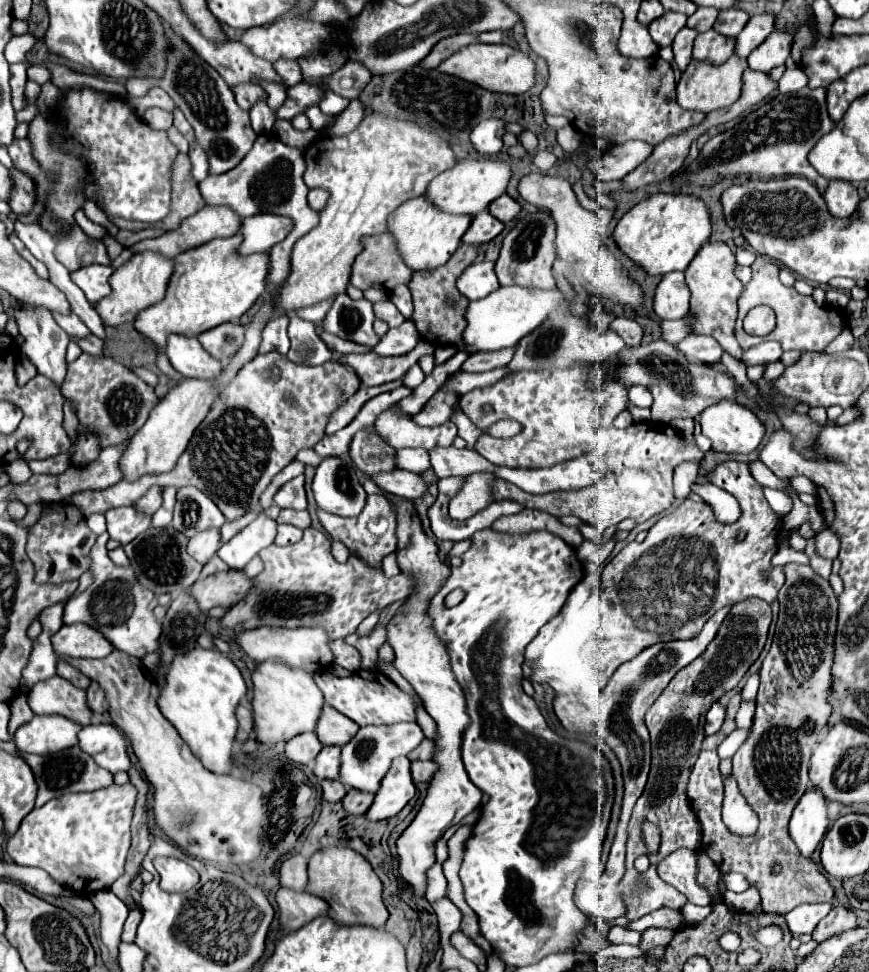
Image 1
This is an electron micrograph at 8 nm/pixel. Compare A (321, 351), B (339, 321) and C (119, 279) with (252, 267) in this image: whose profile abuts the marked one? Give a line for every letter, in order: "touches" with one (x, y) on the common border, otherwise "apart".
A: apart
B: apart
C: touches (164, 294)

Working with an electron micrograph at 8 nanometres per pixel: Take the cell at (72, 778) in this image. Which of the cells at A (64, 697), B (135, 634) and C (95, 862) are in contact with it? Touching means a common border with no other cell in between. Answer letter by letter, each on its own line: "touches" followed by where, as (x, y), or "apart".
A: apart
B: apart
C: touches (74, 792)

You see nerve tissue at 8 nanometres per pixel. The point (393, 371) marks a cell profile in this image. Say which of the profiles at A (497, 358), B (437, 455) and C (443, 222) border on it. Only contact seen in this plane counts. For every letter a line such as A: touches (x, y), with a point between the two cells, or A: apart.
A: apart
B: apart
C: apart

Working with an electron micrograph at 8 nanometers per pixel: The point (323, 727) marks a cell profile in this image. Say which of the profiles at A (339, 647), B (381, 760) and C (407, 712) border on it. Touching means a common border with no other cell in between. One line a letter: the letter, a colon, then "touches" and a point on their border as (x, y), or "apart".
A: apart
B: touches (352, 738)
C: touches (343, 714)

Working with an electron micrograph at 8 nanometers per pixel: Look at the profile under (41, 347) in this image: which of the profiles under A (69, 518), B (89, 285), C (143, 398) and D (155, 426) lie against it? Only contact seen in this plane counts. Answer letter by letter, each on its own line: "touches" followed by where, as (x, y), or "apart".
A: apart
B: apart
C: touches (64, 375)
D: apart

